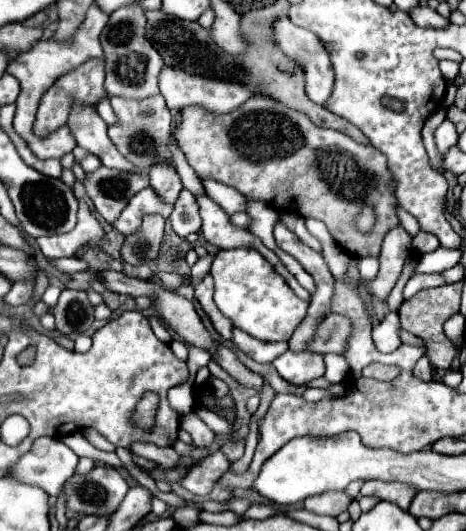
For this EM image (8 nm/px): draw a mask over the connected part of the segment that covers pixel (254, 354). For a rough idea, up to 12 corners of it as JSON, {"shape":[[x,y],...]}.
{"shape":[[233,329],[231,341],[257,363],[271,363],[287,343],[263,343]]}

